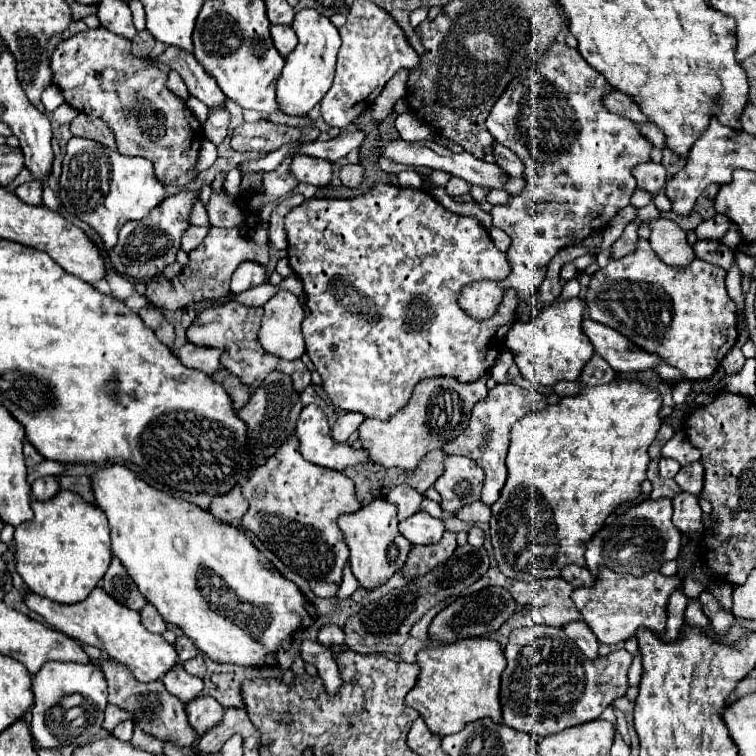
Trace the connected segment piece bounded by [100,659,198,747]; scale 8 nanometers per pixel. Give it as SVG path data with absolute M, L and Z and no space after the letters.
M106 659L100 663L100 669L104 671L104 677L108 675L108 701L130 711L136 717L136 723L150 735L158 737L160 741L172 741L174 745L180 747L190 747L198 735L194 735L194 729L186 723L186 711L184 711L184 703L180 699L174 699L174 695L170 695L164 689L164 683L158 681L150 681L150 683L140 683L136 681L128 667L122 667L122 663L114 661L114 659Z

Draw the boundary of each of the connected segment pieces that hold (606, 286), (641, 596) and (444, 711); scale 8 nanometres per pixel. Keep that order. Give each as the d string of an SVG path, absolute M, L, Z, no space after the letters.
M640 239L636 243L634 253L622 259L610 259L606 269L600 269L592 275L586 293L588 317L616 329L626 339L630 339L636 347L658 355L668 365L676 367L686 379L700 381L716 371L724 355L734 347L738 339L736 305L726 293L724 277L726 271L702 259L694 259L688 267L670 267L664 261L660 261L658 255L654 255L646 239Z
M600 571L594 587L580 587L572 593L576 609L582 613L586 625L598 637L600 643L616 645L636 635L640 627L654 633L664 633L666 629L666 607L670 595L682 587L678 577L666 577L660 571L652 571L644 577L618 575L614 571Z
M462 639L438 649L424 649L418 653L420 677L408 691L406 705L414 707L430 733L446 737L462 731L468 723L490 717L494 723L502 721L500 709L500 675L506 667L500 645L492 639Z

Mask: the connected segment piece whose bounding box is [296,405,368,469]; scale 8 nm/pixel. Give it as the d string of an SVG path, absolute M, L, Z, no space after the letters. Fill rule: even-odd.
M306 405L296 421L296 437L300 441L300 453L314 465L326 469L342 469L354 463L366 463L366 451L352 449L348 443L340 445L330 439L330 427L326 415L316 405Z

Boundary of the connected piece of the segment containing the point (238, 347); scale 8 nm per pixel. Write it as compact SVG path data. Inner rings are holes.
M226 301L222 305L212 305L196 317L196 321L186 331L186 337L188 337L188 343L220 349L222 351L222 357L220 357L222 367L226 367L230 373L234 373L248 389L258 389L270 371L282 371L292 377L294 389L298 393L302 393L310 385L310 371L306 369L306 365L300 359L284 361L284 359L266 355L262 351L262 347L258 347L256 333L258 333L262 315L264 315L262 307L246 307L238 301Z

